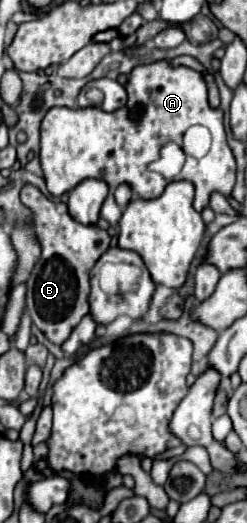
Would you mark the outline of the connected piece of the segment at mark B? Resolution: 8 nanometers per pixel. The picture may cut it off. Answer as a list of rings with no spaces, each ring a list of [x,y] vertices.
[[[25,186],[21,190],[21,202],[31,208],[35,234],[43,246],[41,260],[27,280],[27,312],[45,338],[61,346],[81,318],[89,314],[89,270],[109,248],[111,238],[97,224],[85,226],[73,220],[67,212],[67,204],[47,200],[35,186]]]

